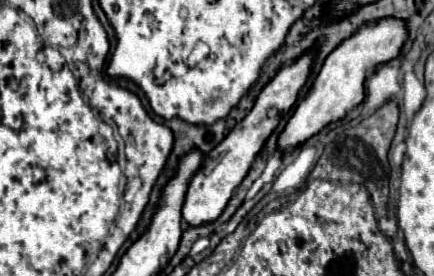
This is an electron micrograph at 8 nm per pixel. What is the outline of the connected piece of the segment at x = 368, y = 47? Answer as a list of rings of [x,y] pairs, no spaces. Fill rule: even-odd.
[[[378,19],[376,23],[366,23],[356,29],[354,35],[344,39],[326,59],[316,75],[308,95],[298,103],[294,115],[290,117],[286,129],[282,131],[278,145],[282,149],[290,149],[302,145],[312,135],[316,135],[328,123],[342,119],[350,109],[364,101],[364,81],[366,71],[374,69],[380,63],[386,63],[398,57],[402,45],[408,39],[408,27],[404,27],[404,19]]]

